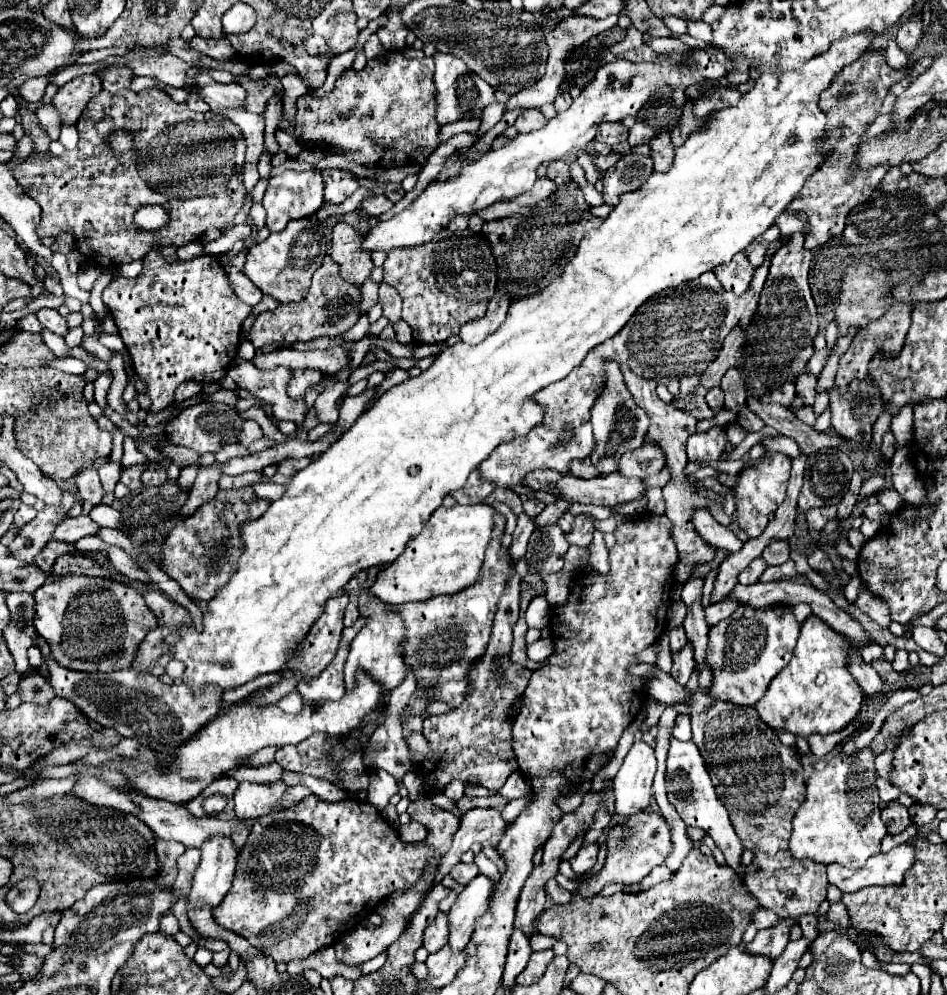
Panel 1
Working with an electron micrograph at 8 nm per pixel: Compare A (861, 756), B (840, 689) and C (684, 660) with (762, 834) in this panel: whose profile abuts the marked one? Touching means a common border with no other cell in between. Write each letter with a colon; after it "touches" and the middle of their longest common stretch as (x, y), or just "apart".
A: touches (791, 832)
B: touches (758, 714)
C: touches (676, 680)

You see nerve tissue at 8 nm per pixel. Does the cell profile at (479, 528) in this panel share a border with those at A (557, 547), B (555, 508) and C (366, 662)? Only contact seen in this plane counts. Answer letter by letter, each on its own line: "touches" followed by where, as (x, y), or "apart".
A: apart
B: apart
C: touches (379, 597)

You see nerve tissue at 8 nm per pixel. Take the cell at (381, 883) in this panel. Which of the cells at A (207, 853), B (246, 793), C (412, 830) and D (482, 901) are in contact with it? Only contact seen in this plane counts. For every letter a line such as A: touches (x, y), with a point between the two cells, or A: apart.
A: touches (231, 882)
B: touches (267, 812)
C: touches (414, 842)
D: apart

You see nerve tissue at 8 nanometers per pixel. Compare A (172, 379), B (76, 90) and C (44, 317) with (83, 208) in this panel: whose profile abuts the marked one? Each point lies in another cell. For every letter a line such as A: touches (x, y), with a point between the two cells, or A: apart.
A: touches (151, 248)
B: touches (86, 105)
C: apart

